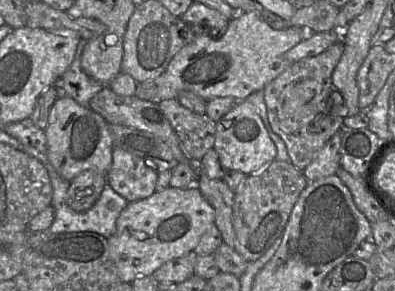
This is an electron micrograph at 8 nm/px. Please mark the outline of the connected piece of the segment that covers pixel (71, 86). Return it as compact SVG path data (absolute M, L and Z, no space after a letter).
M79 39L75 56L66 71L60 77L62 93L84 107L89 107L90 100L104 87L100 82L89 77L81 67L82 52L86 39Z

